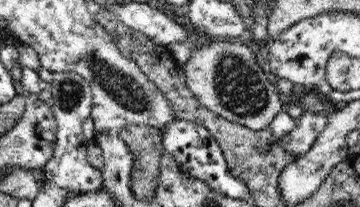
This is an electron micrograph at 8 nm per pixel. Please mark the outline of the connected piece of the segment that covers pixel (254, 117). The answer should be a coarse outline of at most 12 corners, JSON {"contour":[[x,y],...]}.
{"contour":[[253,44],[193,47],[183,74],[201,105],[266,130],[285,106]]}

